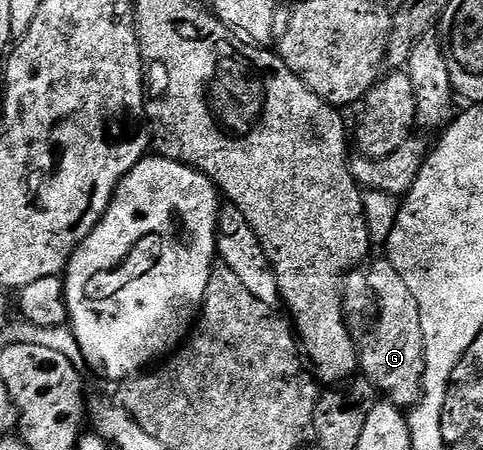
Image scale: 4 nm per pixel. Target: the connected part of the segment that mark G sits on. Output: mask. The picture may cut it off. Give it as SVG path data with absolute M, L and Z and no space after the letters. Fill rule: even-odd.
M390 266L384 268L360 267L352 271L341 285L343 310L347 322L347 329L355 343L355 350L359 353L359 368L381 391L386 399L397 407L410 410L419 403L423 394L423 334L421 332L421 310L417 310L417 298L409 291L409 286L397 274L397 270Z

